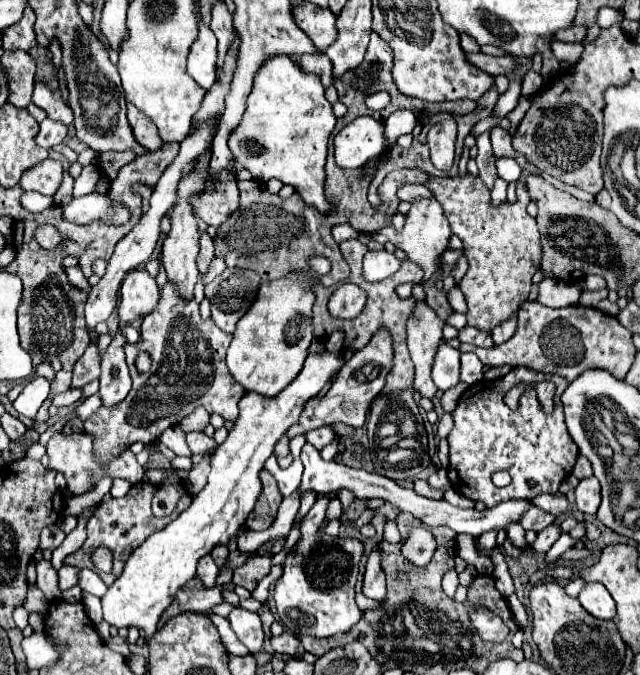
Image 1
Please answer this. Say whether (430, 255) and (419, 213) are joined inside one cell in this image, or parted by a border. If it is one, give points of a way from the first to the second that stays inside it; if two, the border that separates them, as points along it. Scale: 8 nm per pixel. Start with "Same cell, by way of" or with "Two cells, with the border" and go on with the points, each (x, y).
Same cell, by way of (426, 234)

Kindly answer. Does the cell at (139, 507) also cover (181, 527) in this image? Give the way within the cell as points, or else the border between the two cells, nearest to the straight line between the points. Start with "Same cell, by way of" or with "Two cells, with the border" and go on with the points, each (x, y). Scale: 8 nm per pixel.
Two cells, with the border (113, 583), (121, 576), (128, 556), (148, 536), (163, 530), (172, 520), (175, 520), (184, 510), (189, 508), (191, 504), (189, 496)

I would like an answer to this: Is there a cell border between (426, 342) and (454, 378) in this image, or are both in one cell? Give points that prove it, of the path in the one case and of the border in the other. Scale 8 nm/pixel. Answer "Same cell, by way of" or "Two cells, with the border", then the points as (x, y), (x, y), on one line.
Two cells, with the border (439, 389), (436, 386), (436, 384), (434, 384), (431, 371), (434, 365), (434, 360), (438, 348), (440, 347), (440, 344), (443, 341)

